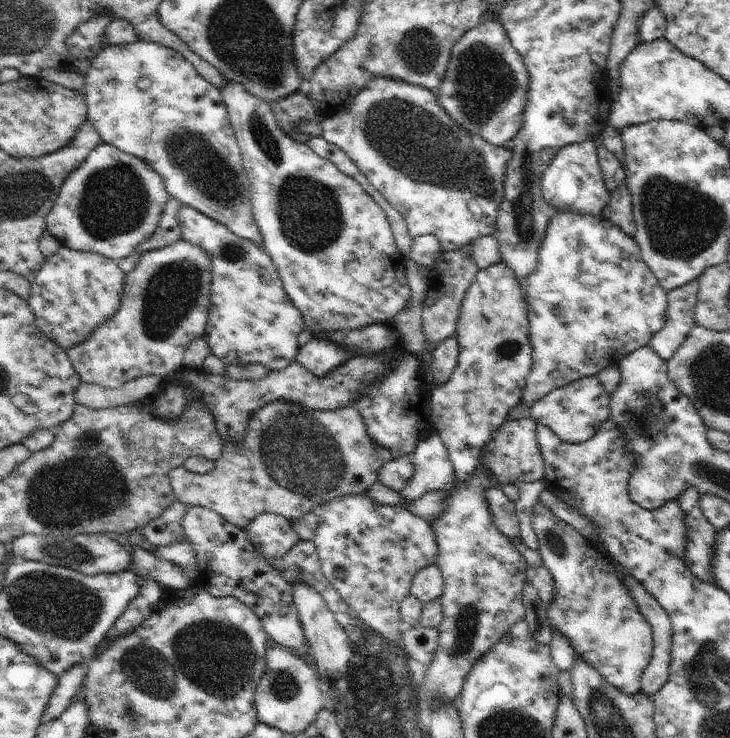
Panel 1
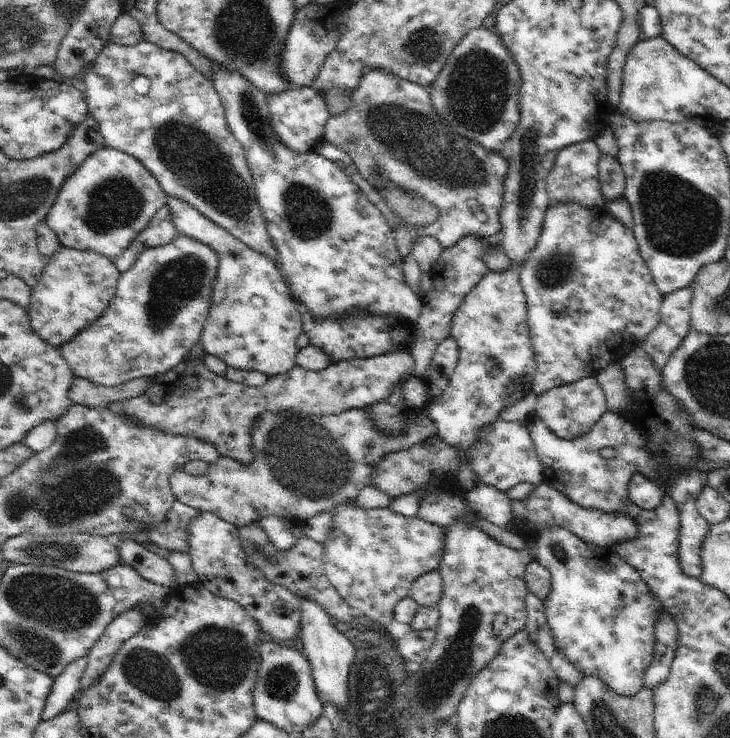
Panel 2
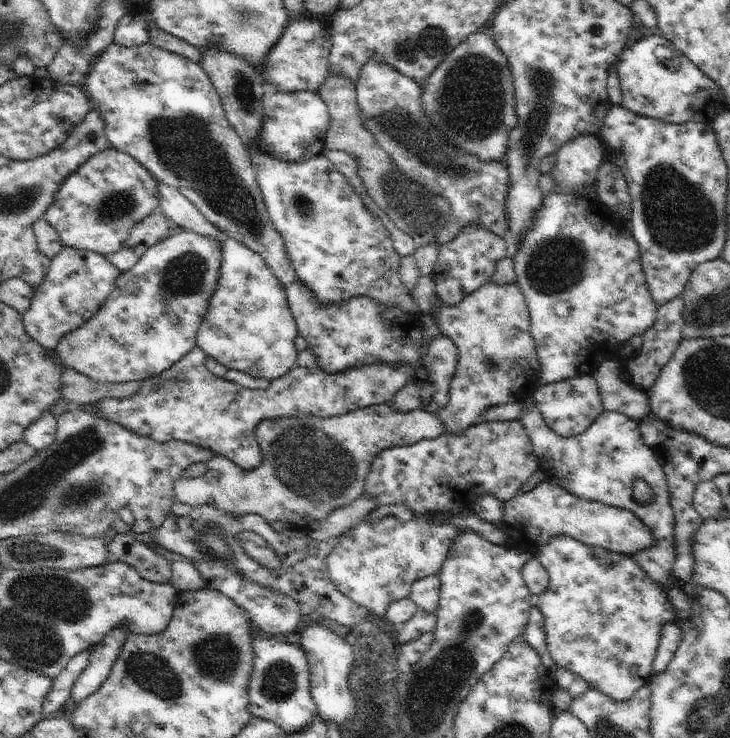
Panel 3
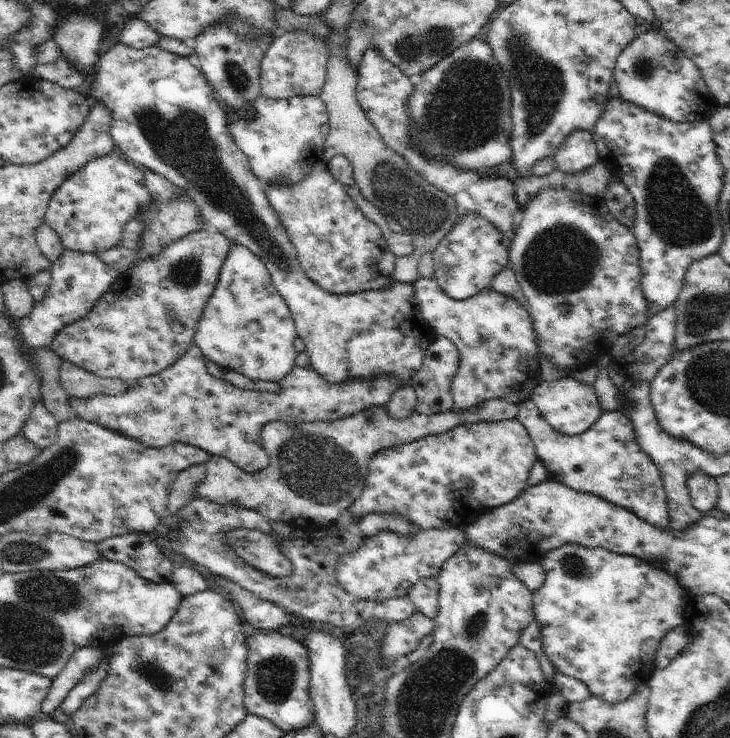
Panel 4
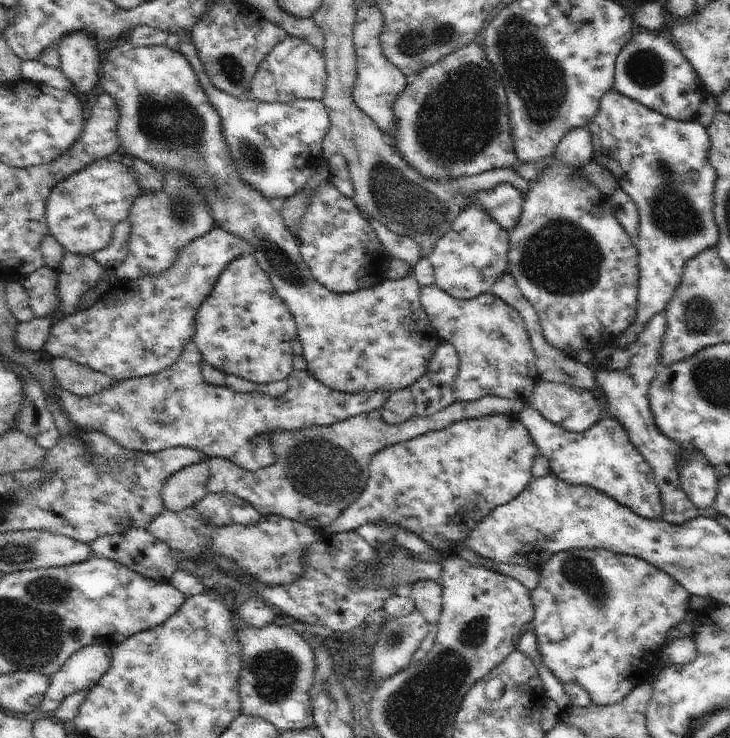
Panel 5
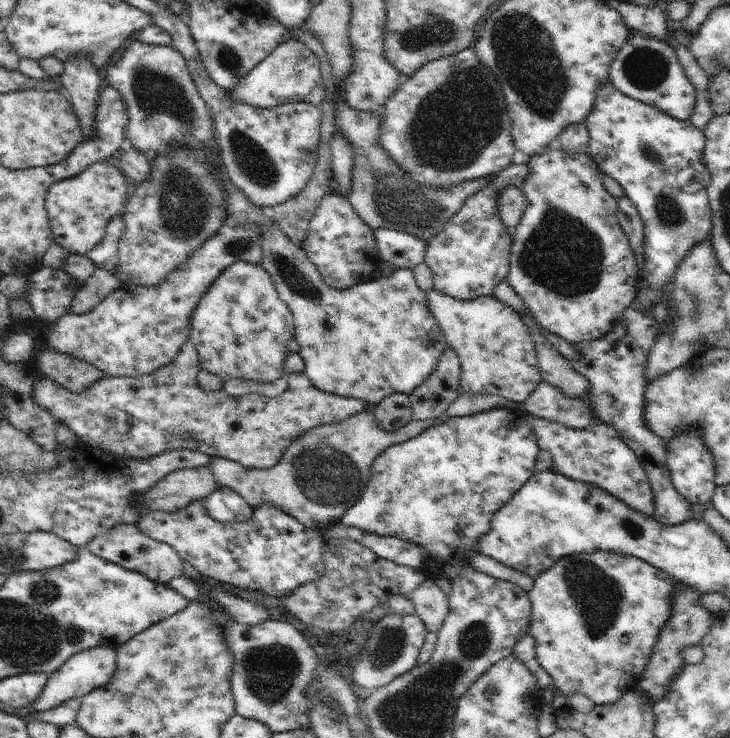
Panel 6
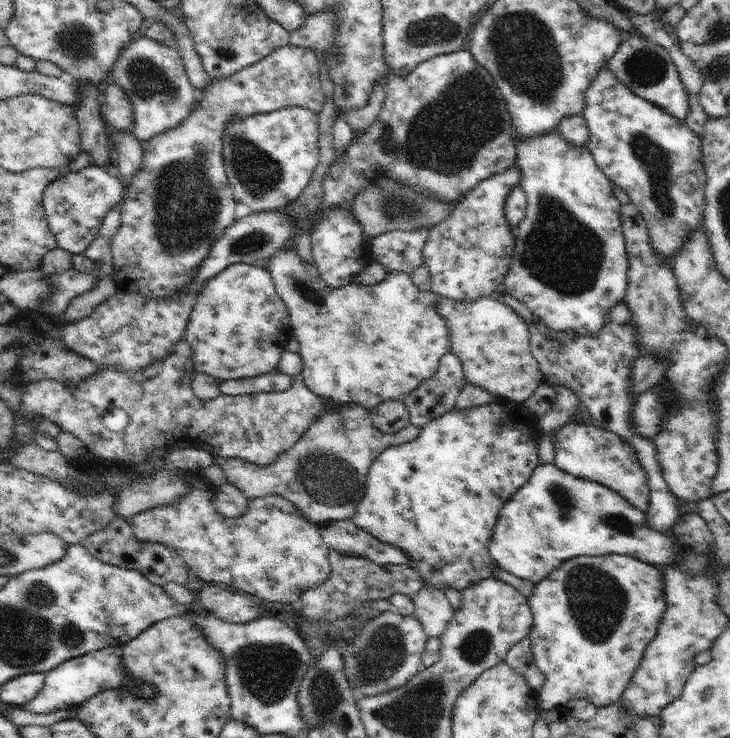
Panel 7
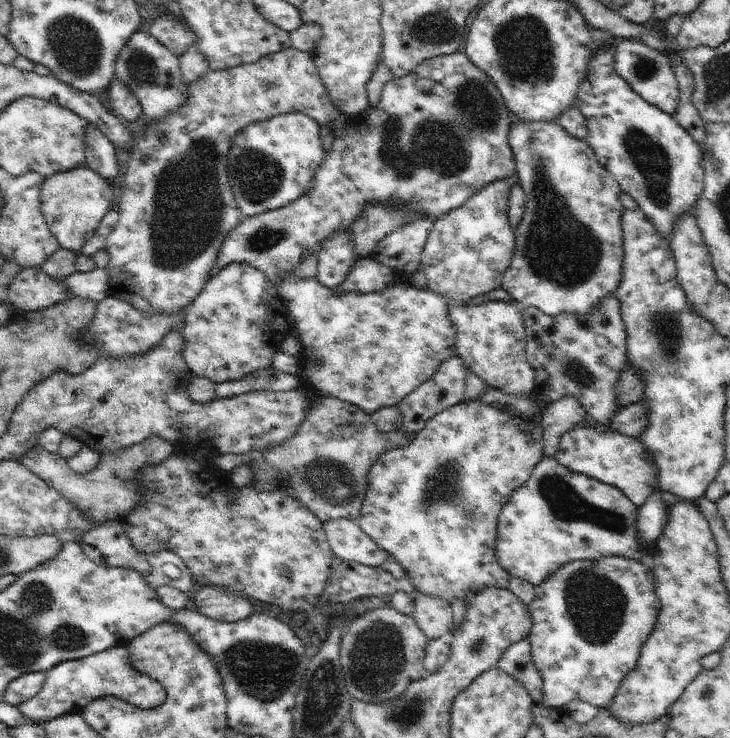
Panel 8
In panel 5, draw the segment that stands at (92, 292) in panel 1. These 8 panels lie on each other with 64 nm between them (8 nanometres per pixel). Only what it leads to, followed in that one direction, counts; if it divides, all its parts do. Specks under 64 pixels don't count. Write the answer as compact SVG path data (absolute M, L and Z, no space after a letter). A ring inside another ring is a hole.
M66 252L57 270L57 291L61 300L61 308L57 309L56 317L36 317L27 323L19 323L16 340L23 350L41 352L47 341L49 332L56 320L63 319L64 315L71 315L79 307L81 298L88 292L94 291L95 286L107 277L108 271L100 266L90 255Z

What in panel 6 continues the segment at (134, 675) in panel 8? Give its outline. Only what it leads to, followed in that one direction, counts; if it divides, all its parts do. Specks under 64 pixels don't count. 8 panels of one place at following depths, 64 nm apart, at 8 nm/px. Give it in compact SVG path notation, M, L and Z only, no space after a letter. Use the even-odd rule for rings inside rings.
M111 645L94 647L71 656L49 675L42 694L30 706L31 711L51 711L72 699L82 700L87 694L109 684L117 672L117 650Z

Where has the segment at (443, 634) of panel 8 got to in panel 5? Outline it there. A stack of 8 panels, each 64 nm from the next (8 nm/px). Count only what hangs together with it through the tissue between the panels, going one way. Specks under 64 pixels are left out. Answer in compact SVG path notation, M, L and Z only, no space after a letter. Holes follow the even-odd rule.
M430 579L417 580L406 594L412 599L421 615L432 626L436 626L443 609L443 588L440 582Z

